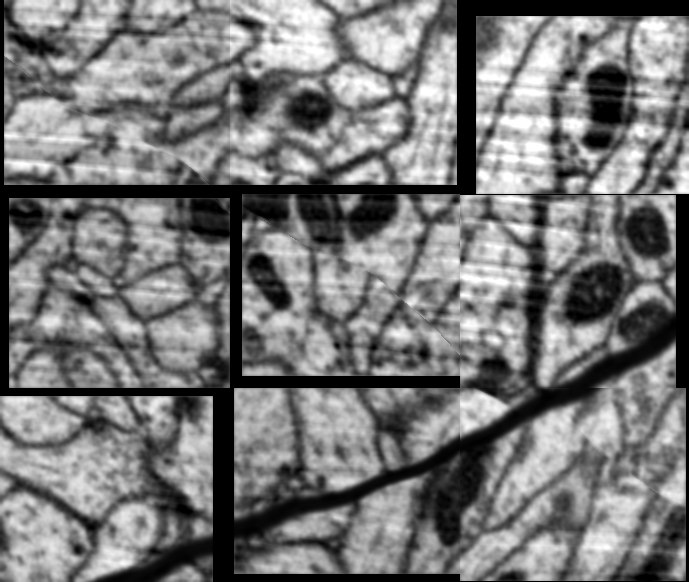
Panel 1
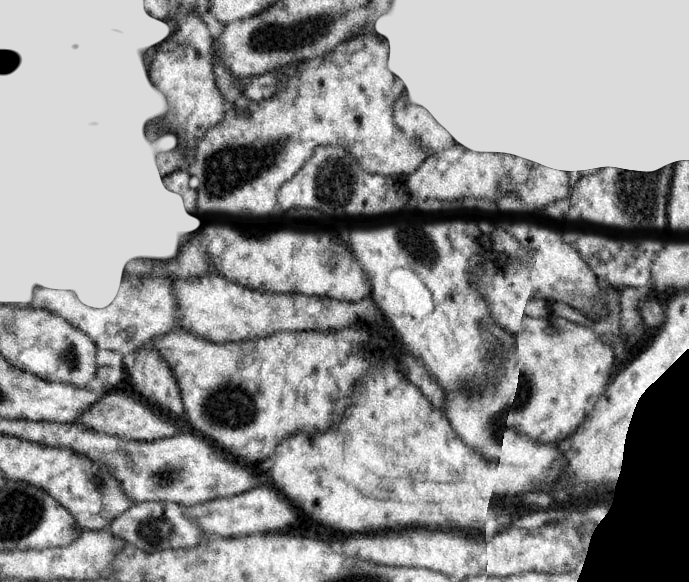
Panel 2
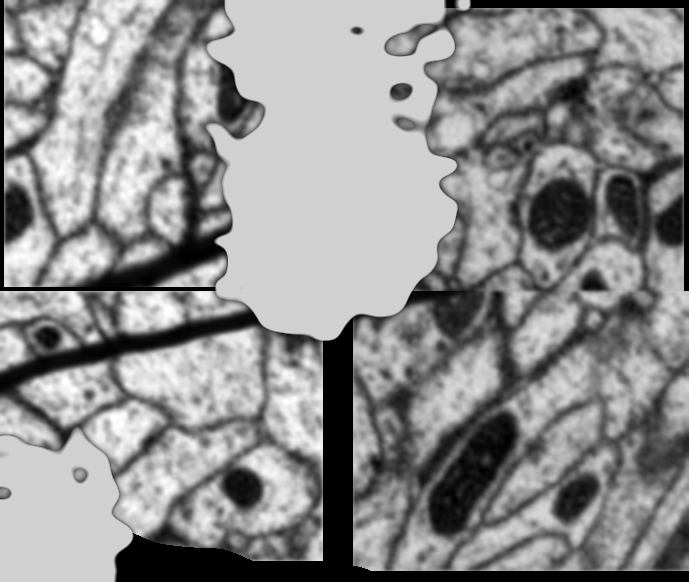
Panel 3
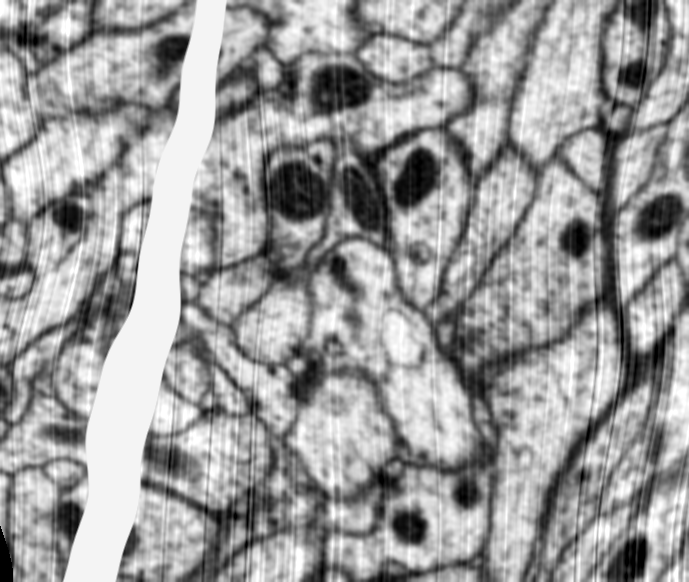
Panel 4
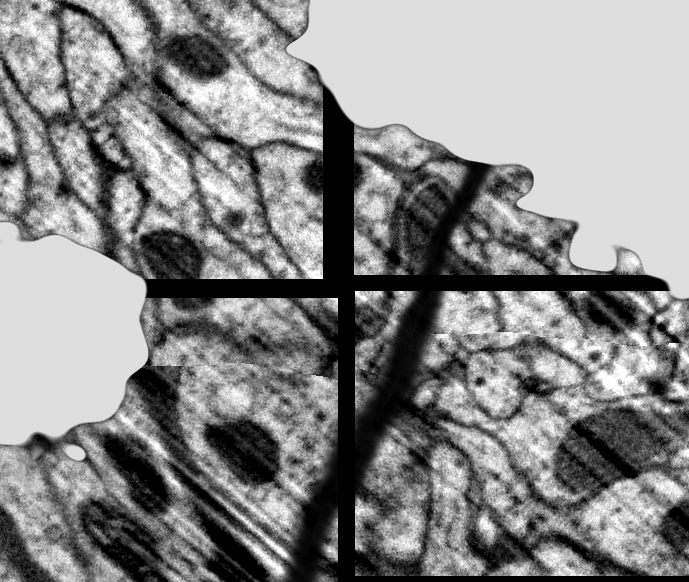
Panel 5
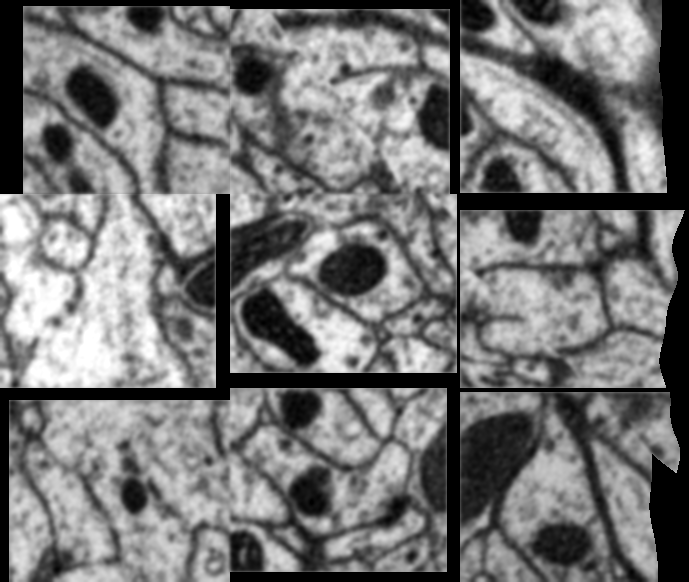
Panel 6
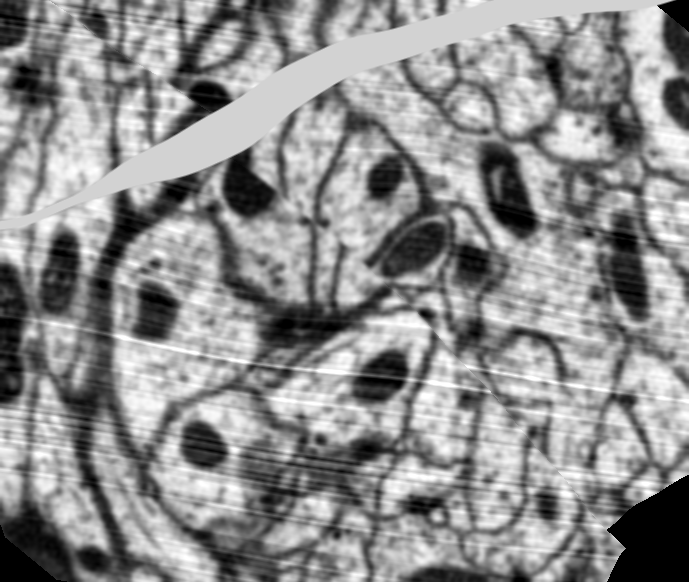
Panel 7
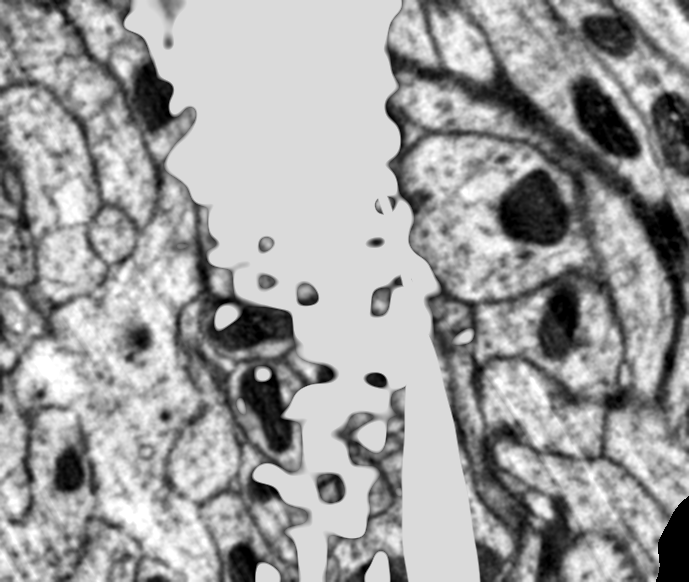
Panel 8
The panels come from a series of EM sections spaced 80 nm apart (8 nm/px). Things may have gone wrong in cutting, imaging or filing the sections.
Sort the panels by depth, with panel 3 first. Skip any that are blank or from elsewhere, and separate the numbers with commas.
3, 1, 4, 2, 7, 5, 8, 6

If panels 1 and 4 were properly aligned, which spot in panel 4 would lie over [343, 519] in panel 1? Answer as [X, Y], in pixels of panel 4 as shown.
[477, 537]

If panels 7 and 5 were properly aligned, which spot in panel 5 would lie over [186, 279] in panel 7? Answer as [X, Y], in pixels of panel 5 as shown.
[243, 405]

